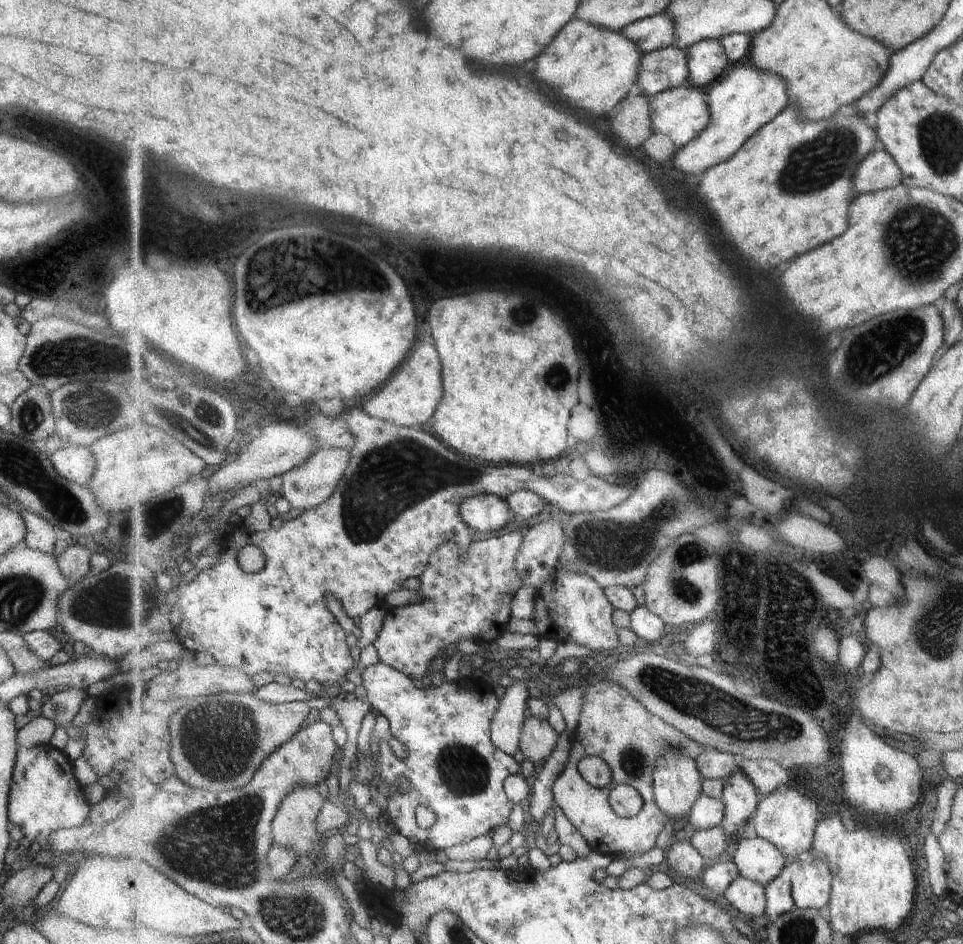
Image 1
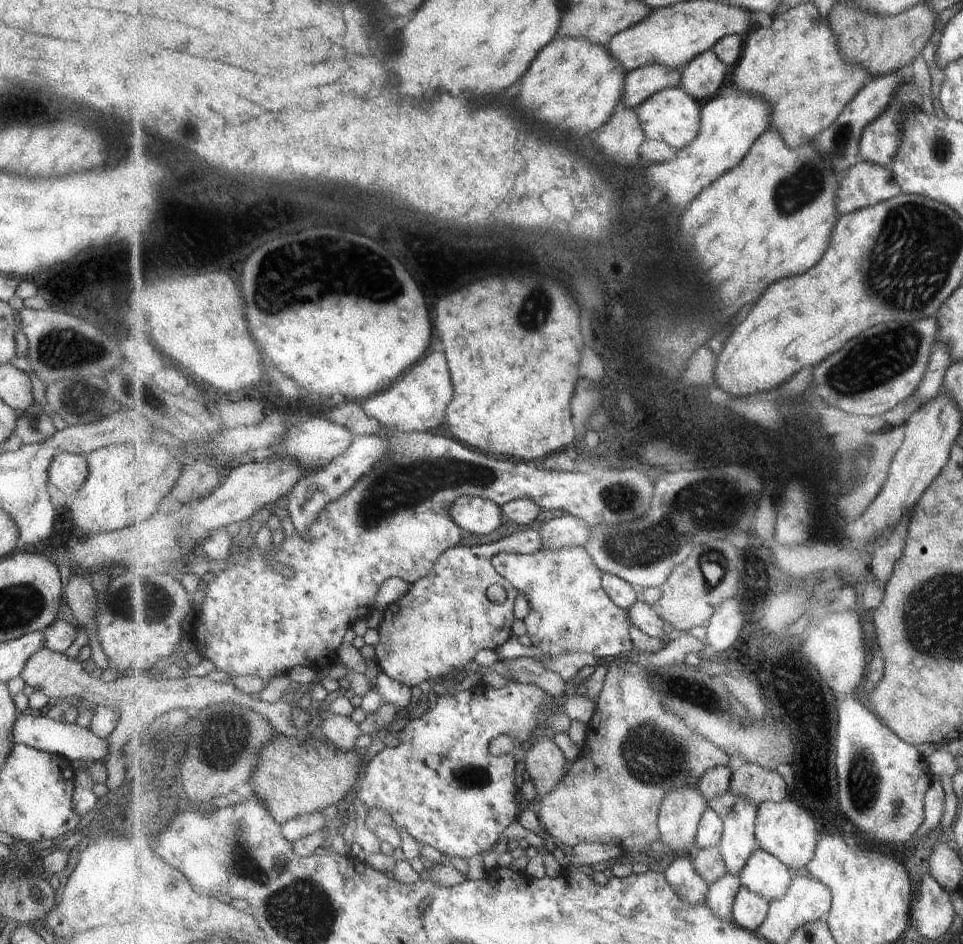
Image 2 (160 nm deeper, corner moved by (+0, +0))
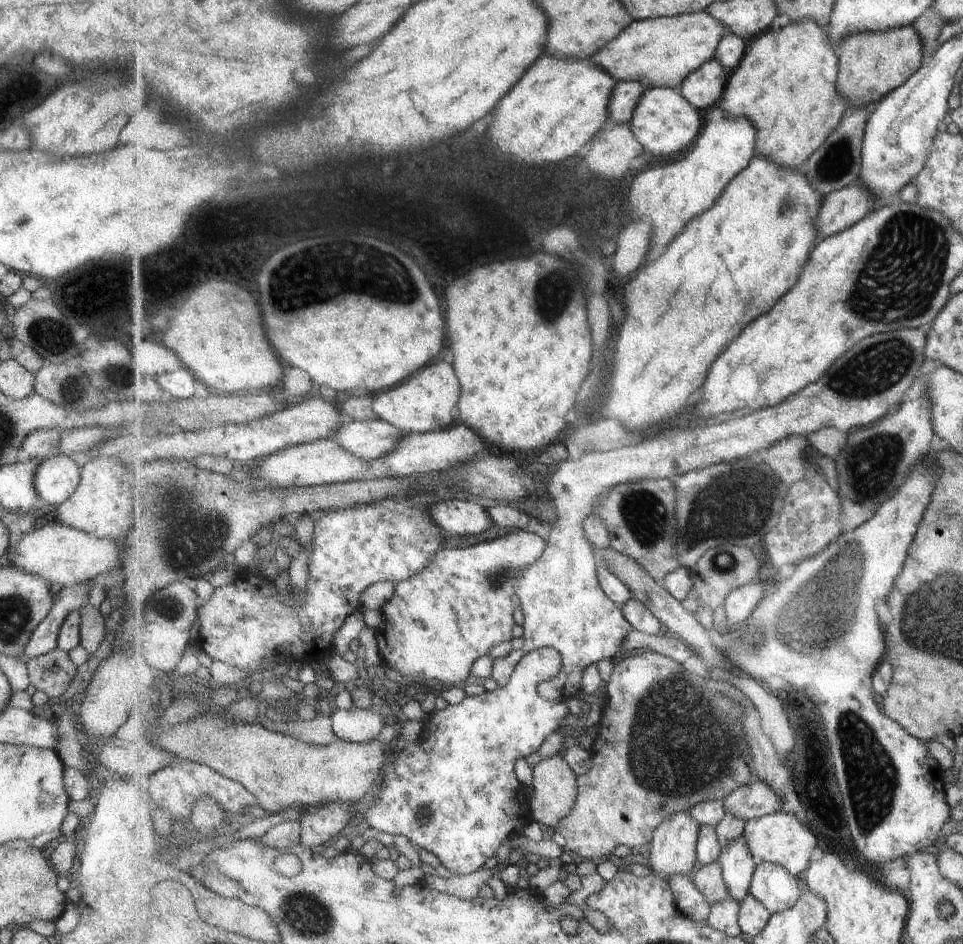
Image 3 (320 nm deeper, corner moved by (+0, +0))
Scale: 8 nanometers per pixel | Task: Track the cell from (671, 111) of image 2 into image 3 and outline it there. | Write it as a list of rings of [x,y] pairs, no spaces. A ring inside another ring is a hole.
[[[657,87],[647,89],[641,95],[629,126],[645,150],[655,156],[671,156],[695,142],[705,123],[703,117],[704,114],[696,109],[679,89]]]

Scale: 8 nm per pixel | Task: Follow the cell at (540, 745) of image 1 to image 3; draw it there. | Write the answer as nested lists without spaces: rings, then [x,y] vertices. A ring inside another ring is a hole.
[[[563,755],[545,759],[533,769],[533,799],[530,801],[531,816],[549,828],[557,830],[559,823],[574,810],[578,800],[578,776]]]

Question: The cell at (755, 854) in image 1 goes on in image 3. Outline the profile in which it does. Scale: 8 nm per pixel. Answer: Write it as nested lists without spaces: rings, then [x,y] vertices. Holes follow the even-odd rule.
[[[758,862],[750,894],[760,900],[772,914],[792,909],[802,895],[797,878],[780,864]]]

